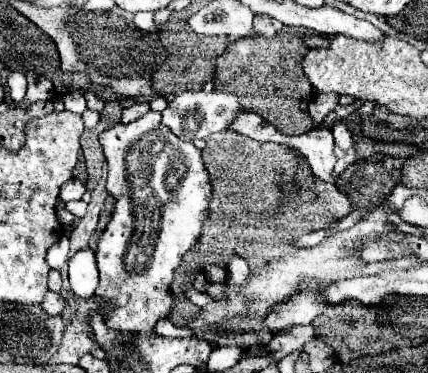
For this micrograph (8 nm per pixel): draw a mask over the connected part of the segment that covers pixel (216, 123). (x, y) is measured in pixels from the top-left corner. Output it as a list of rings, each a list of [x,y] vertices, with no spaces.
[[[213,80],[205,84],[205,88],[201,88],[199,92],[181,92],[169,98],[169,106],[161,112],[161,122],[173,132],[177,134],[181,140],[197,140],[197,138],[207,138],[213,132],[221,132],[227,130],[237,116],[243,112],[243,106],[239,102],[239,98],[235,94],[229,94],[225,90],[217,90],[213,86]]]

